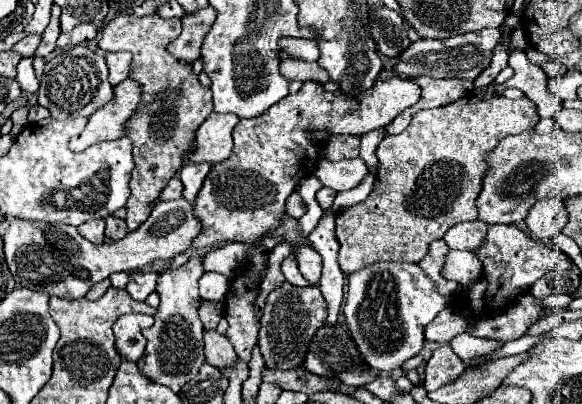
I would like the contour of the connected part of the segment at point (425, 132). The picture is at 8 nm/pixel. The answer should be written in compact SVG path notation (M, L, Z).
M468 94L452 104L418 112L402 134L386 136L376 148L378 174L372 194L364 202L336 214L336 238L340 242L338 264L342 272L350 274L358 268L382 260L420 262L426 256L432 240L442 238L450 226L474 220L478 216L474 202L480 194L486 174L486 162L482 156L490 152L504 136L532 130L538 120L540 116L536 106L526 96L518 100L504 96L482 100L474 94Z

